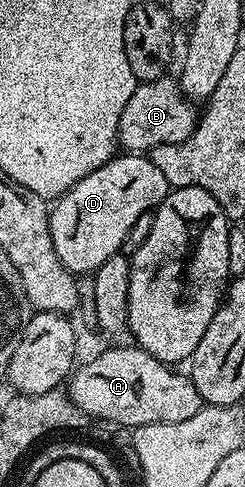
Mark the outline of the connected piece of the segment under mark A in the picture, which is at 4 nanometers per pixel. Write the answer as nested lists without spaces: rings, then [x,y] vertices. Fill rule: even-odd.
[[[112,345],[109,351],[104,351],[97,357],[93,363],[88,363],[84,368],[77,370],[75,374],[67,380],[66,394],[69,399],[74,401],[74,405],[78,405],[78,409],[82,409],[85,415],[91,417],[93,420],[105,419],[108,423],[117,423],[117,428],[120,429],[135,429],[142,425],[158,425],[159,423],[177,423],[178,421],[187,421],[189,417],[194,417],[194,413],[198,413],[202,406],[202,400],[198,389],[194,389],[191,378],[187,374],[179,375],[179,370],[173,369],[169,364],[158,361],[150,353],[146,353],[139,347],[139,345],[131,345],[132,347],[120,347],[124,345]]]

